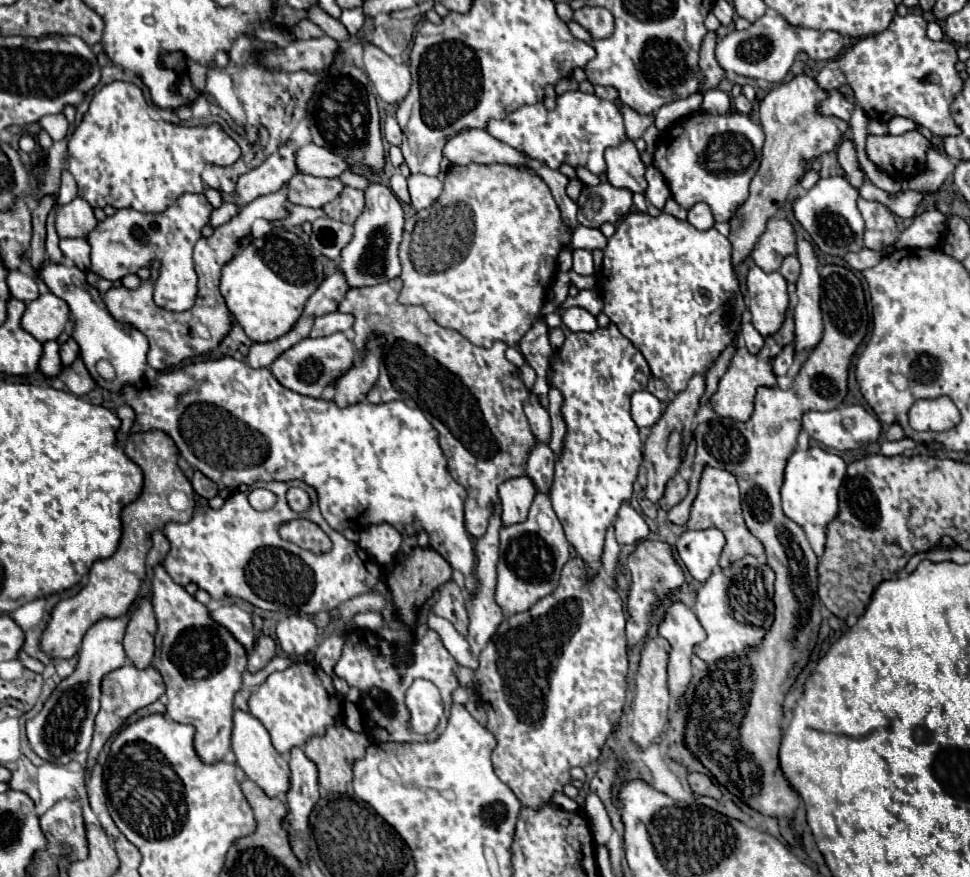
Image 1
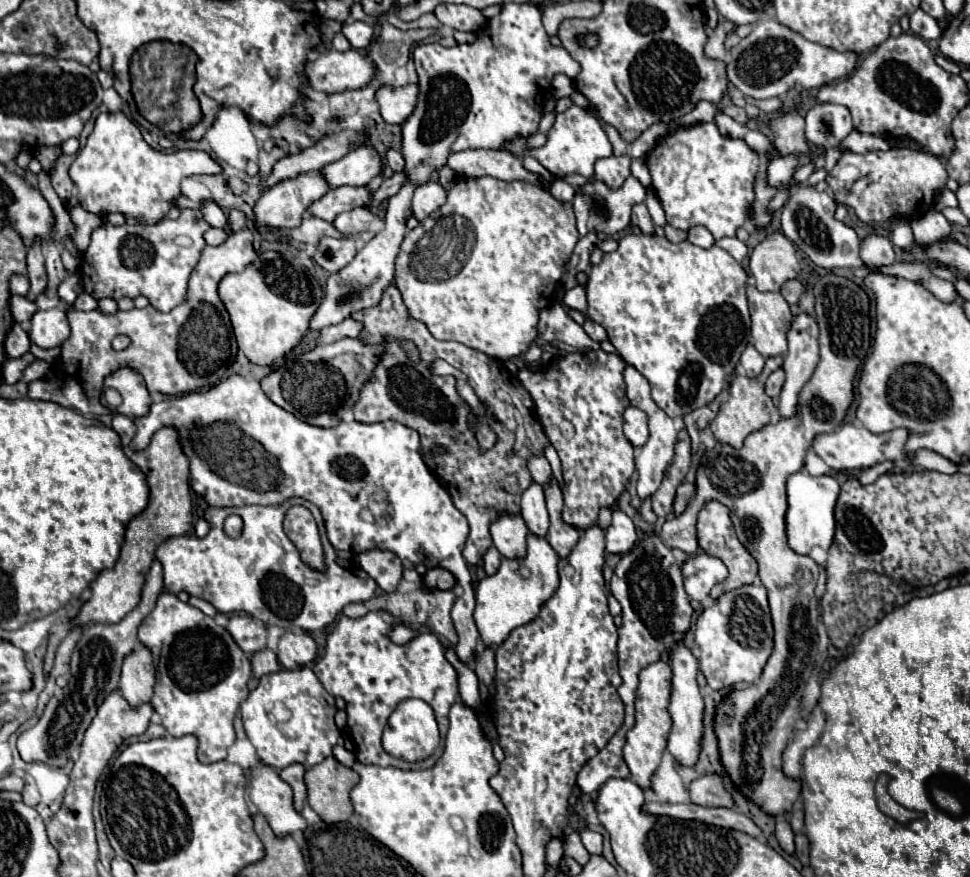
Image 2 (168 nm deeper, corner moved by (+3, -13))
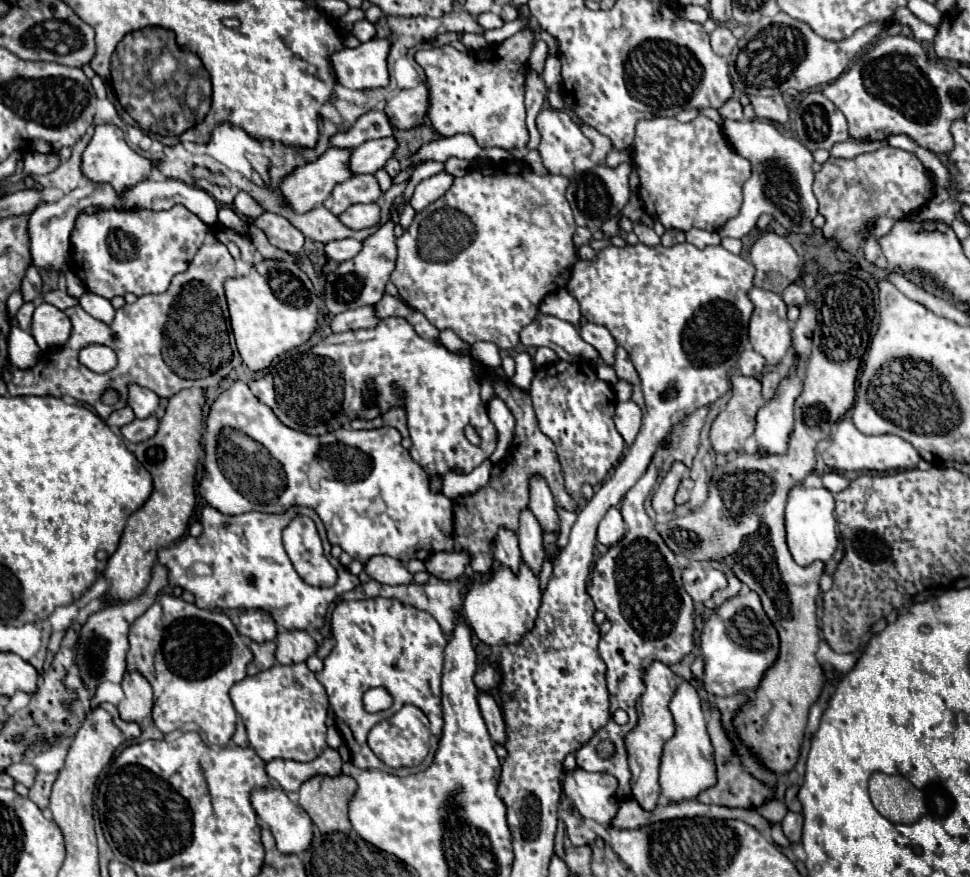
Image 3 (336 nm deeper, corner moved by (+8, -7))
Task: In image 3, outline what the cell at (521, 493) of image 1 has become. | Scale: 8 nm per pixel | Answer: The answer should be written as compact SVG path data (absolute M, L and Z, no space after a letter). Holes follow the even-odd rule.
M502 528L498 532L496 538L496 546L494 546L494 558L502 564L508 566L512 572L518 572L520 568L520 548L518 548L518 538L514 532Z

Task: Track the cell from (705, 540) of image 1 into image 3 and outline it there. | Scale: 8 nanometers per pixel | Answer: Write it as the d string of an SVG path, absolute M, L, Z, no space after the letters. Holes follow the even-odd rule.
M692 564L690 568L684 570L682 574L684 580L684 588L686 592L692 596L694 602L702 604L708 598L712 598L712 594L720 588L726 588L726 576L710 566L710 564Z

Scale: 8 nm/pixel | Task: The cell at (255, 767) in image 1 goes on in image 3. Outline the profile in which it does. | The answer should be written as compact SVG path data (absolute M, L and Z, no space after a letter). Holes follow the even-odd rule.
M262 788L252 792L252 806L258 818L270 828L282 854L300 854L310 848L312 820L282 790Z

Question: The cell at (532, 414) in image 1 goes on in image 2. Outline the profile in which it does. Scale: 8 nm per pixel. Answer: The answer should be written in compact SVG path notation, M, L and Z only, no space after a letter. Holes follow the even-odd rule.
M541 454L541 456L533 456L529 458L529 470L531 470L531 476L533 476L533 482L541 484L541 486L547 486L549 478L551 478L551 466L547 462L547 458Z

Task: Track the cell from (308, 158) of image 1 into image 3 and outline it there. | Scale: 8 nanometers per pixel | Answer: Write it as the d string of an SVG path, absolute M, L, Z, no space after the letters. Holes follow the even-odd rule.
M394 136L368 140L362 146L352 150L350 168L354 174L374 174L380 168L384 168L384 164L392 158L396 148L398 148L398 142Z

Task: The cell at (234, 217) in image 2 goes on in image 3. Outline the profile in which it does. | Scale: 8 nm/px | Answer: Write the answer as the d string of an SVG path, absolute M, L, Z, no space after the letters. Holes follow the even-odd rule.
M240 192L236 196L234 208L246 218L258 218L260 214L264 214L264 208L256 200L252 200L252 196L248 196L248 192Z

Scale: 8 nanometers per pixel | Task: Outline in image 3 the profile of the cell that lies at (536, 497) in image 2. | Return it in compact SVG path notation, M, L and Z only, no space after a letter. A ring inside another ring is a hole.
M524 510L520 516L518 542L520 542L522 562L528 564L528 568L532 568L532 572L536 572L536 576L538 576L542 570L546 552L542 546L542 528L530 510Z

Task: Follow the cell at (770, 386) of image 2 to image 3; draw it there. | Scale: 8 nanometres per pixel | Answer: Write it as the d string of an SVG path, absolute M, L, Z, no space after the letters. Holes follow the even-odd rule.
M770 370L762 376L762 396L764 396L764 400L770 400L776 394L780 380L782 380L782 374L776 372L776 370Z

